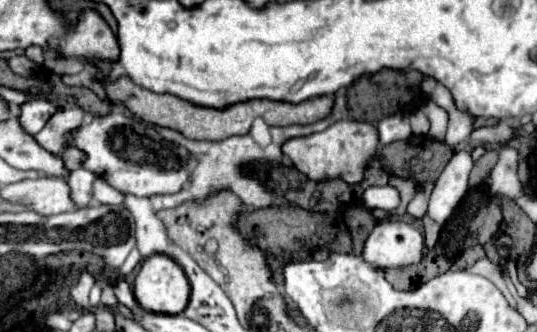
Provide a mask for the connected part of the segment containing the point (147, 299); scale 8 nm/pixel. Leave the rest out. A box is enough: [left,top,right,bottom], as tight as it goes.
[133,254,189,316]

